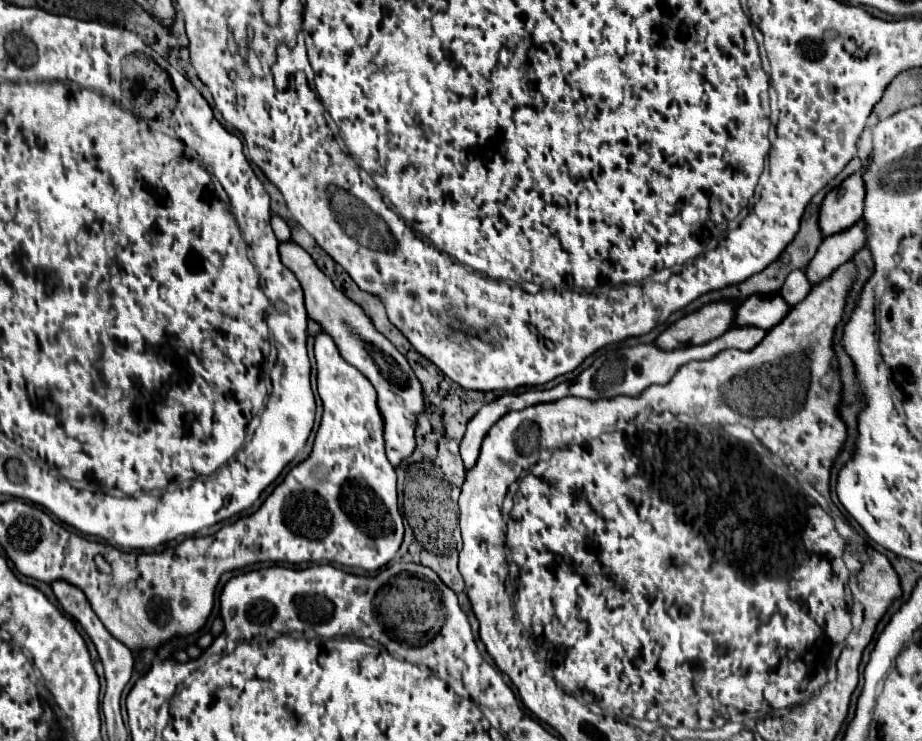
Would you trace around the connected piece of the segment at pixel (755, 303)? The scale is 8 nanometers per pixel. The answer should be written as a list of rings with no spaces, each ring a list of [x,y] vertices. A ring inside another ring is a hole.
[[[780,294],[752,296],[738,304],[736,314],[734,314],[734,326],[736,324],[756,324],[756,328],[770,330],[788,314],[788,310],[790,308]]]

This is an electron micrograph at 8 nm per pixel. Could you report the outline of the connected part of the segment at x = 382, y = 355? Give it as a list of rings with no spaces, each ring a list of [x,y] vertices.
[[[282,242],[280,244],[280,256],[282,264],[296,274],[304,288],[304,298],[306,298],[306,310],[308,318],[318,322],[322,326],[322,332],[332,336],[340,356],[358,368],[376,388],[378,394],[378,408],[384,420],[384,446],[386,446],[386,456],[388,460],[398,466],[402,458],[410,456],[416,438],[414,438],[414,426],[416,426],[416,416],[424,412],[424,396],[422,396],[422,386],[418,378],[414,376],[408,360],[390,344],[388,338],[384,338],[372,324],[372,320],[364,314],[364,310],[346,298],[334,284],[332,280],[314,264],[310,254],[302,250],[294,242]]]

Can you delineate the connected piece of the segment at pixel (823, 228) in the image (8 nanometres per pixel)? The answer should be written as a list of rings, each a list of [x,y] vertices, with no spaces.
[[[856,172],[854,176],[846,178],[838,190],[828,192],[824,204],[820,206],[820,232],[826,236],[840,234],[852,228],[864,210],[864,182],[862,174]]]

